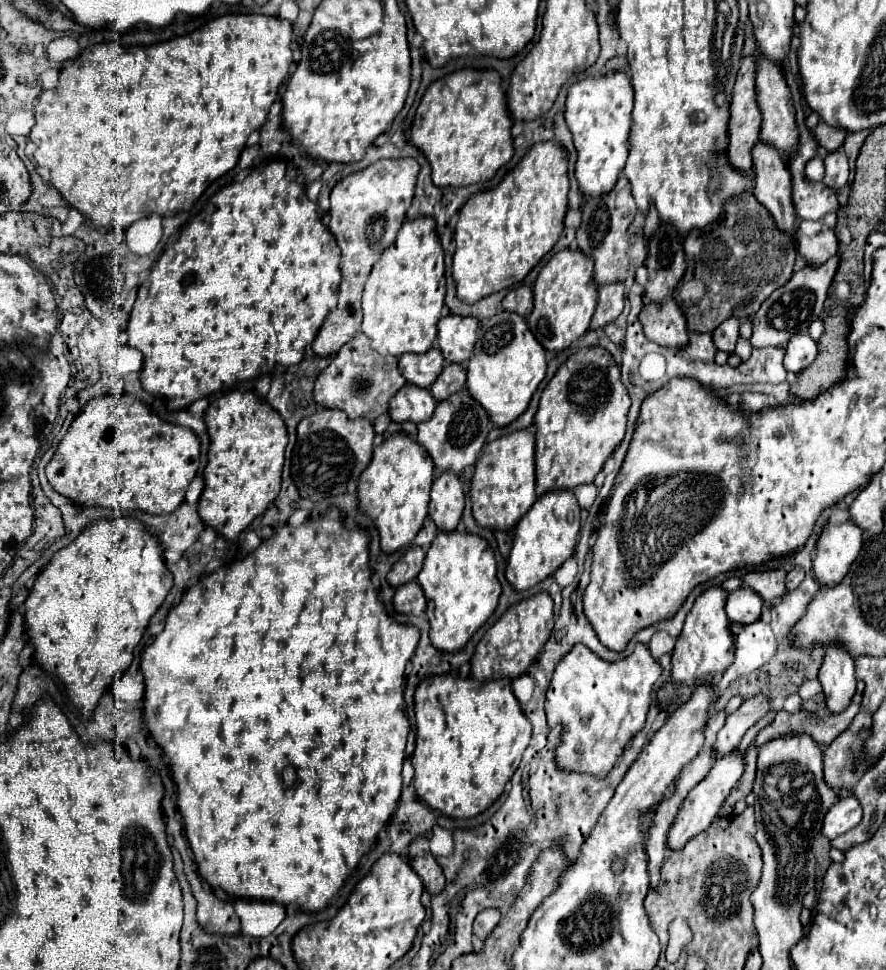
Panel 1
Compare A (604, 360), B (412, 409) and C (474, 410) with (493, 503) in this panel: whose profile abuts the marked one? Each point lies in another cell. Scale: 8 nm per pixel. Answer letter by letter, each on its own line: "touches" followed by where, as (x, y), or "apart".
A: touches (534, 461)
B: apart
C: touches (480, 453)

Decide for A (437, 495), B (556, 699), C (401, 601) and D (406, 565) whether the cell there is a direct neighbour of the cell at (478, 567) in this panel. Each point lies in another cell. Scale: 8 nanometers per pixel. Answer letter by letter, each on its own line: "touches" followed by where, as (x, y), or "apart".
A: touches (446, 530)
B: apart
C: touches (423, 594)
D: touches (422, 565)

